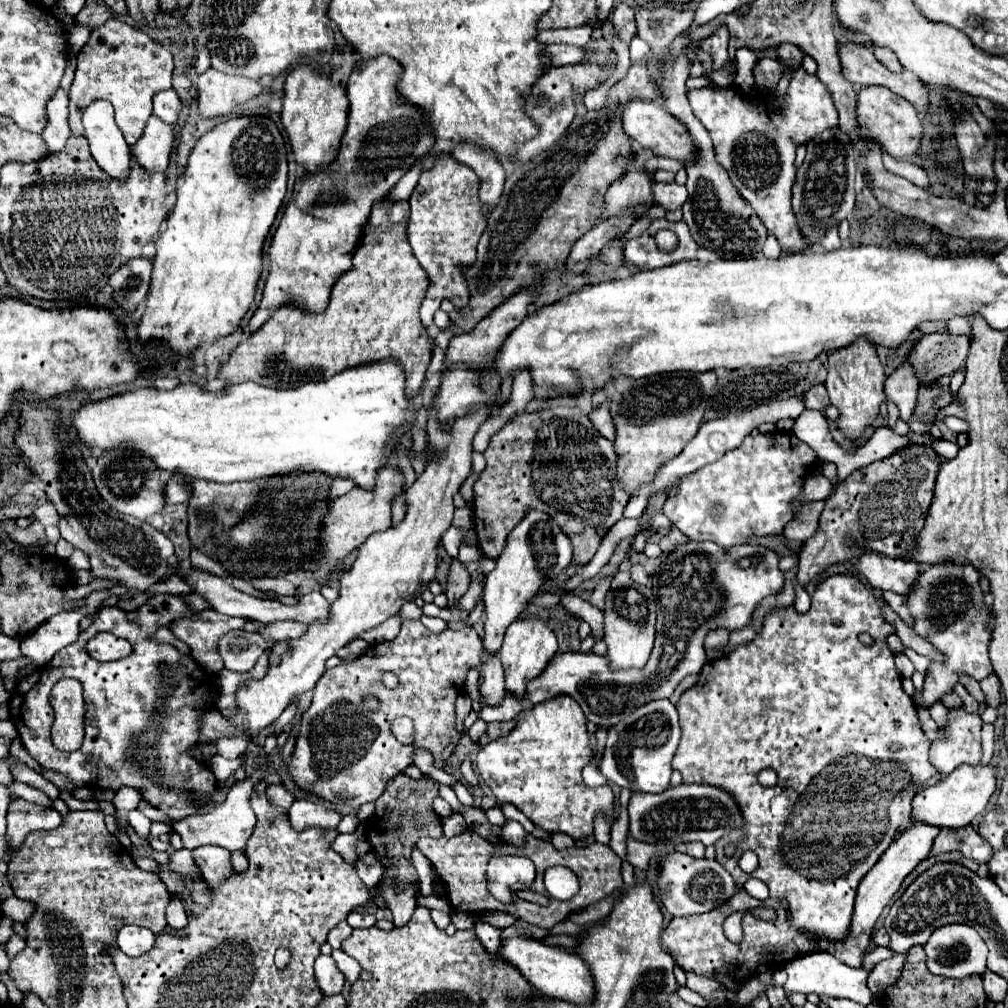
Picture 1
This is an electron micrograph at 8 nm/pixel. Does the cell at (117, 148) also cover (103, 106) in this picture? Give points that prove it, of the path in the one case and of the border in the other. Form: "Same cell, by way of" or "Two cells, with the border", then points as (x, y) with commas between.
Same cell, by way of (108, 127)

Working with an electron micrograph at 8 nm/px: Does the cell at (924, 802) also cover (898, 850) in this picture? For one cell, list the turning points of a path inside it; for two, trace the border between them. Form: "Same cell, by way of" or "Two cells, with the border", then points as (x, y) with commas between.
Two cells, with the border (910, 824), (921, 822), (928, 823), (929, 825), (936, 825), (937, 827), (941, 828)

